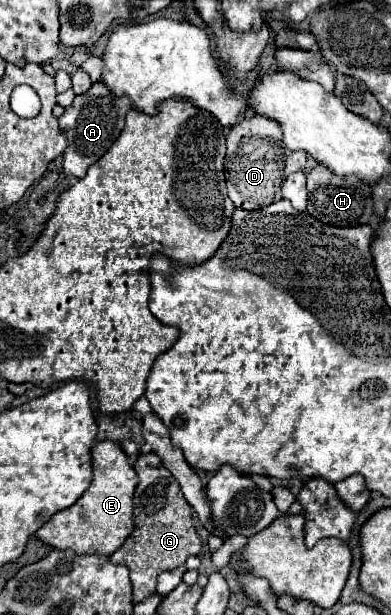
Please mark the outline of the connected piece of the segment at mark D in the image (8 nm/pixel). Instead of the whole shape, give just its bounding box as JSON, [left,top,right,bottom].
[226,115,306,209]

